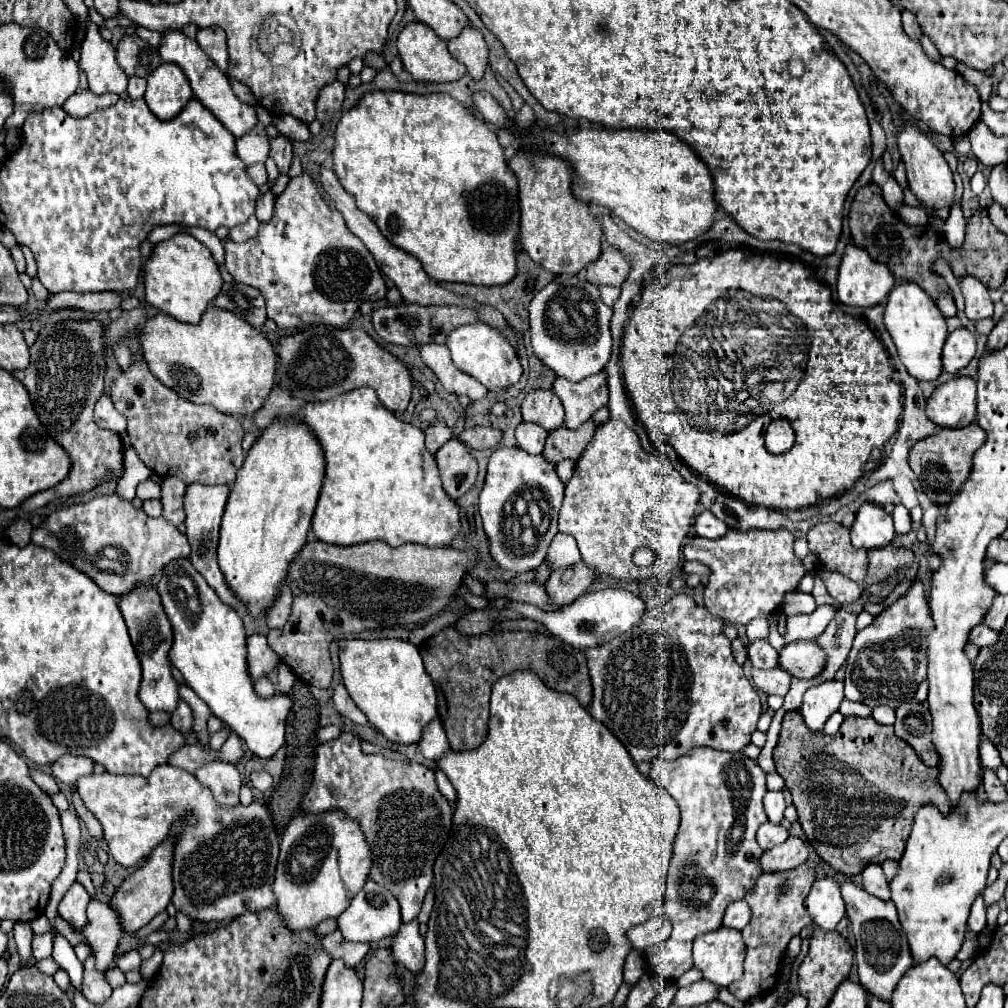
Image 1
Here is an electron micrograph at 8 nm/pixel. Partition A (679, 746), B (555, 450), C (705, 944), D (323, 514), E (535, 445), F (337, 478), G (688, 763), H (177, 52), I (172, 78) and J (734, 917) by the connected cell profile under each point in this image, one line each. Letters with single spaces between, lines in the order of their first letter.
A
B
C
D F
E
G
H
I
J

